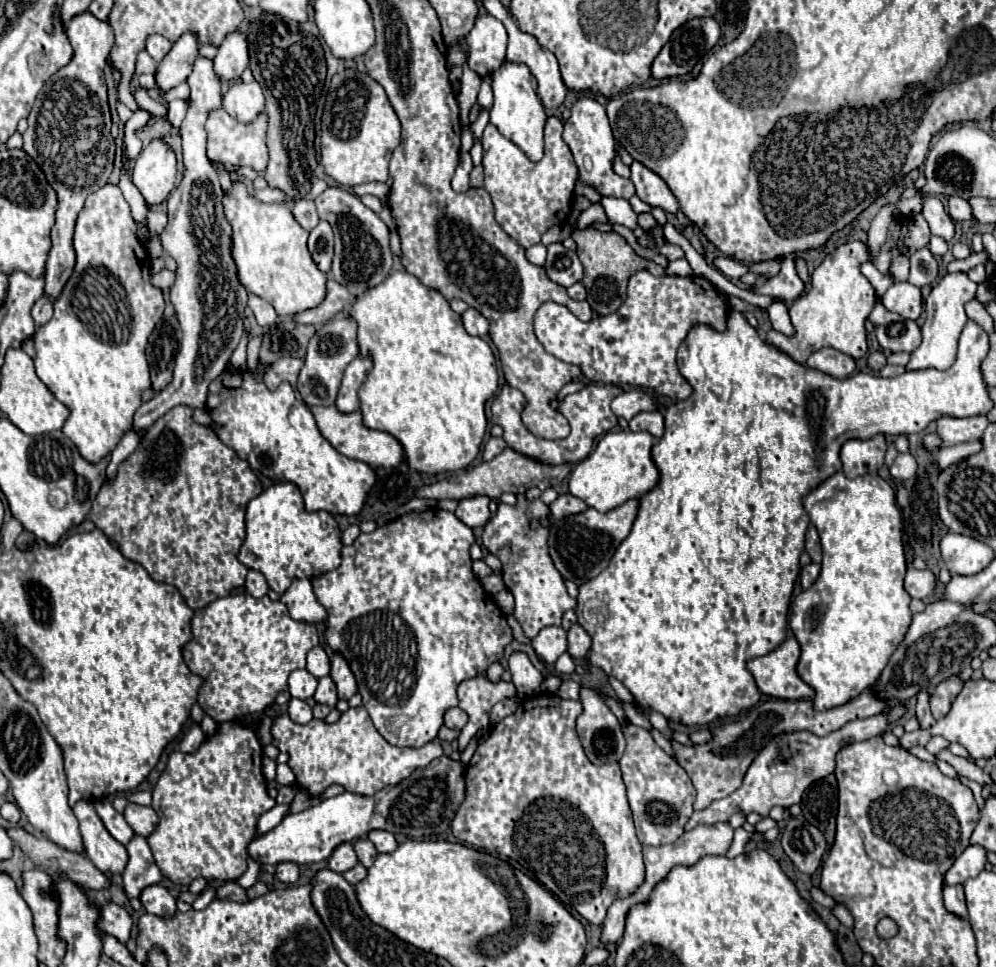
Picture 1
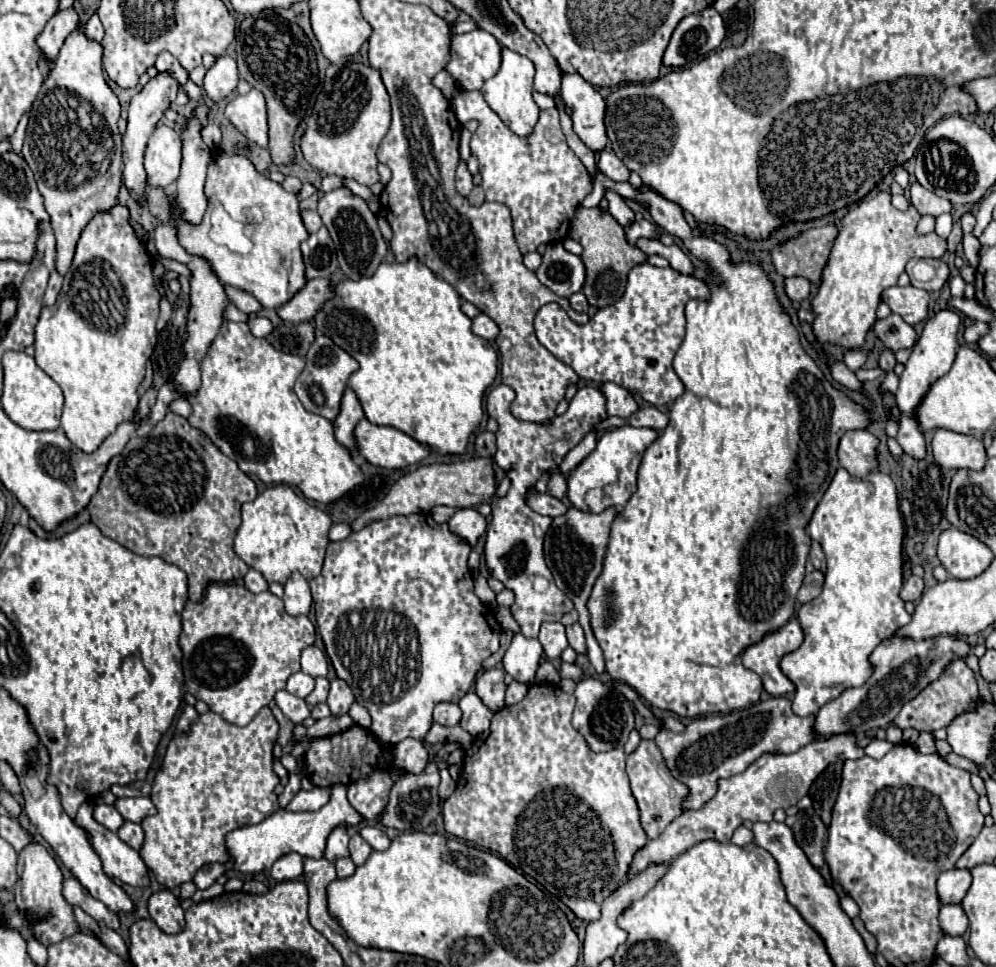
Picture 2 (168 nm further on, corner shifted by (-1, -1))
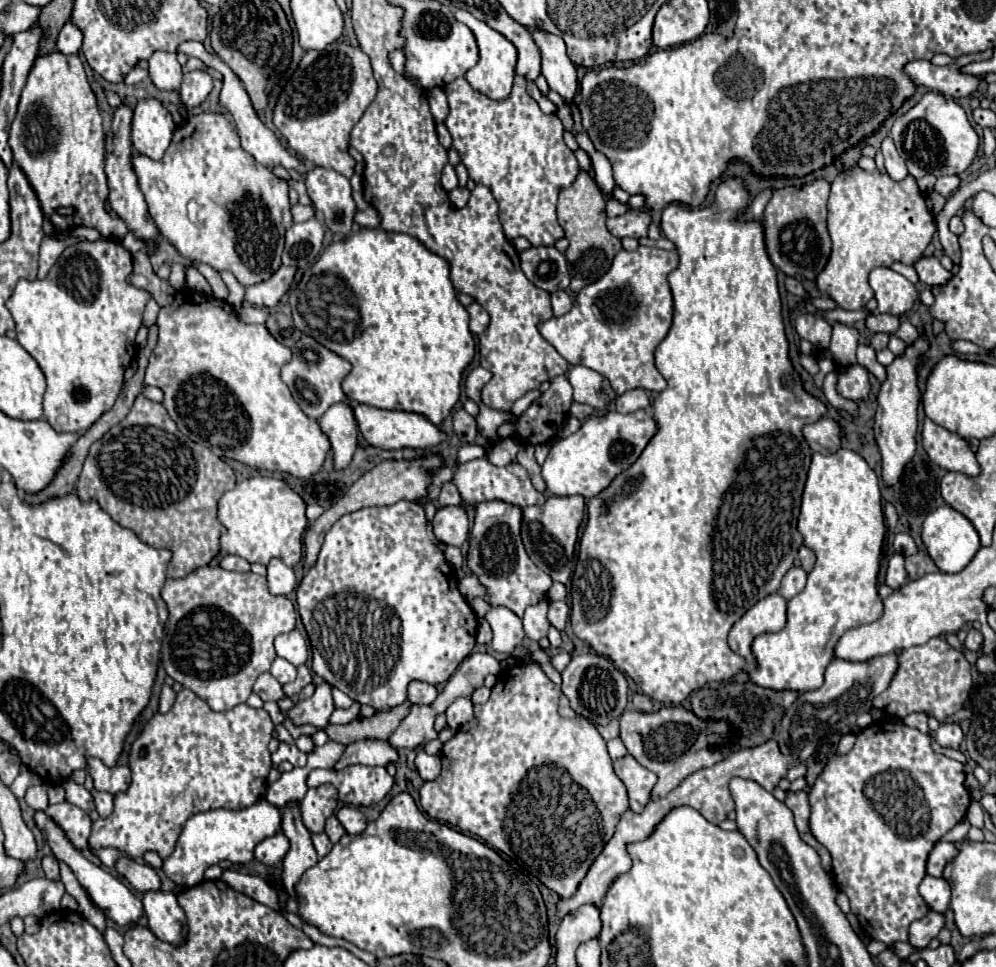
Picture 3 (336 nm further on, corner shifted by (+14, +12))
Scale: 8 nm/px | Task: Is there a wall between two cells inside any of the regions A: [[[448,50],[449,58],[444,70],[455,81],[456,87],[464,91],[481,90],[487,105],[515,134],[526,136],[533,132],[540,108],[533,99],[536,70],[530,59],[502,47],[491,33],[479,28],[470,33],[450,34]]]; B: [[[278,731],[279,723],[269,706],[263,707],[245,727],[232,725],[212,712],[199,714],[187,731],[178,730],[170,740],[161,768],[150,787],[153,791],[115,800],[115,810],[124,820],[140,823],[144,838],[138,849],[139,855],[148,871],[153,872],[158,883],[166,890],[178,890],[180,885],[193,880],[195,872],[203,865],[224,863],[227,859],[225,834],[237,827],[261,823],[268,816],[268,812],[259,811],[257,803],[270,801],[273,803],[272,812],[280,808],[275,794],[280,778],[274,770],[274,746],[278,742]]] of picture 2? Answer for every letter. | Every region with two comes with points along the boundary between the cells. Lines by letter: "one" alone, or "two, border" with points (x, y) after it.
A: two, border (502, 47), (499, 52), (499, 68), (480, 89)
B: two, border (148, 793), (150, 800), (154, 804), (155, 812), (145, 816), (140, 823)

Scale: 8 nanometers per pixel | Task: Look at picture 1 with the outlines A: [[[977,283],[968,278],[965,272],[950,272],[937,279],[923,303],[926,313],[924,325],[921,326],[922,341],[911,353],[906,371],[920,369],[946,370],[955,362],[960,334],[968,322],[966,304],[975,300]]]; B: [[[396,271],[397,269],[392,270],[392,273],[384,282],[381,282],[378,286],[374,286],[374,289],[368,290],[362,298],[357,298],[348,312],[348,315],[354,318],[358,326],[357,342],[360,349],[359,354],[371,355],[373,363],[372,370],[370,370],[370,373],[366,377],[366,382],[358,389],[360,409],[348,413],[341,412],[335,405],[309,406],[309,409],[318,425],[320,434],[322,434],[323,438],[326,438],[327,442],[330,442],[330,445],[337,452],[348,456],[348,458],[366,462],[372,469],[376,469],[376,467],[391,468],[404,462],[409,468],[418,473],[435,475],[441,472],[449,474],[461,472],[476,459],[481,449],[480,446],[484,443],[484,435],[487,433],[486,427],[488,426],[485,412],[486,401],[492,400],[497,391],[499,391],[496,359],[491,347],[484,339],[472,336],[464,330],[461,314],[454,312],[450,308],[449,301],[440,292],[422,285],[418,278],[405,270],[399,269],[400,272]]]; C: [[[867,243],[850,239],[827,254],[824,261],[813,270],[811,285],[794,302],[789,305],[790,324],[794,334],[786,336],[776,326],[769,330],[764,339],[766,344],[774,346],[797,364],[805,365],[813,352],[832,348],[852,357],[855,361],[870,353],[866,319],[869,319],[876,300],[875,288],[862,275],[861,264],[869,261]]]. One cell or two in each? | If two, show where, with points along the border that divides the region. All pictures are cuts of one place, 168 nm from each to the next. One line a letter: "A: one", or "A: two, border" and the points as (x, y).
A: one
B: two, border (360, 410), (362, 422), (367, 427), (387, 431), (399, 443), (403, 452), (403, 461)
C: one

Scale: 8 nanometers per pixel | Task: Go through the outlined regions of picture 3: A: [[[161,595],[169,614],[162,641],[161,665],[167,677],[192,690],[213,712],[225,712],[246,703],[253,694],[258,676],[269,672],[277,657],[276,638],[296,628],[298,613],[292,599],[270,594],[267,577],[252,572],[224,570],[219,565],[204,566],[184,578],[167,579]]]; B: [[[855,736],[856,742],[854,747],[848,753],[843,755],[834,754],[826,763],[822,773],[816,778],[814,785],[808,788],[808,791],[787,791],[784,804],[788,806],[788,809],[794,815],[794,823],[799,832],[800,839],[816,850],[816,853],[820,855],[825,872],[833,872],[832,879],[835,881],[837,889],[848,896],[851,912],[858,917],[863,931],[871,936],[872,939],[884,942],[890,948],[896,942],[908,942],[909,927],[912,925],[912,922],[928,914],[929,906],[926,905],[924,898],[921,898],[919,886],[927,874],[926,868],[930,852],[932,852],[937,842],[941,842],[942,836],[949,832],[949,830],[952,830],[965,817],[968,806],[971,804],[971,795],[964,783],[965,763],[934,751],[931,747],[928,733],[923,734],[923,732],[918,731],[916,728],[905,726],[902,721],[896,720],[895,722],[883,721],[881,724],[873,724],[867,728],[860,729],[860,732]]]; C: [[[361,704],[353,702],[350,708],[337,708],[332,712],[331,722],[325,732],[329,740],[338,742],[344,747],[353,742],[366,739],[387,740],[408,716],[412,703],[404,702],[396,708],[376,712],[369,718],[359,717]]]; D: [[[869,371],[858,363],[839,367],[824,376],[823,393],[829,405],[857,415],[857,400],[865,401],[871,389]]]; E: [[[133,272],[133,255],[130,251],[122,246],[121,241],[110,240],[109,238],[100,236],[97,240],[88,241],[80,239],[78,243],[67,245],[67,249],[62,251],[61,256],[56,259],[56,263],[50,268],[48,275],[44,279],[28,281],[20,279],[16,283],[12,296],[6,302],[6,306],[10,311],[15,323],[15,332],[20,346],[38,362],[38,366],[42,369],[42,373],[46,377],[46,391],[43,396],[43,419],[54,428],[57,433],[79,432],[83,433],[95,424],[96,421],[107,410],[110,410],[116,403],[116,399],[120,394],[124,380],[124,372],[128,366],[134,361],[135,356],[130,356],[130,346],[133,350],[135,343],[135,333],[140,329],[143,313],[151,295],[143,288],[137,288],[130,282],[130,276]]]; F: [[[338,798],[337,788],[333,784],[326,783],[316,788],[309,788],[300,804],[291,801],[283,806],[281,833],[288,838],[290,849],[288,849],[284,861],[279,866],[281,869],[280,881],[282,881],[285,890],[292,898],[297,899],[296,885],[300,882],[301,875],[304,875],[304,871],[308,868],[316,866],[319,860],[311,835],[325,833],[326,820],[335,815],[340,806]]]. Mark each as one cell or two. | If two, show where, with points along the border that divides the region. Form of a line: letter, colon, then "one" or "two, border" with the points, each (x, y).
A: one
B: two, border (808, 791), (806, 794), (810, 806), (809, 830), (829, 853), (831, 870)
C: two, border (359, 717), (349, 723), (331, 723)
D: two, border (838, 368), (836, 390), (843, 397), (855, 401)
E: one
F: two, border (300, 804), (300, 817), (303, 825), (311, 834)

